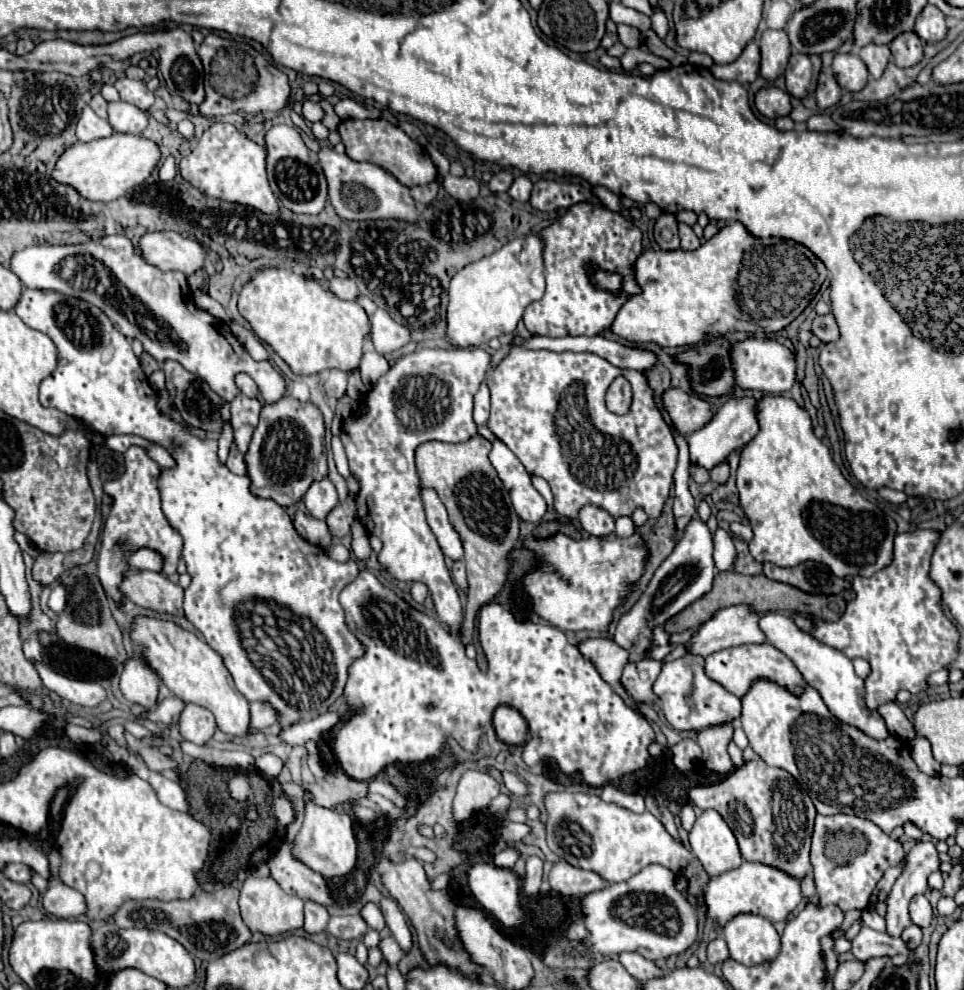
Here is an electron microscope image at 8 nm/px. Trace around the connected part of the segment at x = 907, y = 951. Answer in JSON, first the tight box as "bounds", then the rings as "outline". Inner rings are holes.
{"bounds":[853,926,913,960],"outline":[[[867,926],[853,938],[853,954],[857,960],[869,960],[873,956],[897,956],[903,954],[913,960],[913,948],[909,948],[901,938],[889,938],[885,932],[875,932]]]}

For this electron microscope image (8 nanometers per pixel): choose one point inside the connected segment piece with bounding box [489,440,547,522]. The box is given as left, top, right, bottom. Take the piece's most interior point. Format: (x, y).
(527, 502)

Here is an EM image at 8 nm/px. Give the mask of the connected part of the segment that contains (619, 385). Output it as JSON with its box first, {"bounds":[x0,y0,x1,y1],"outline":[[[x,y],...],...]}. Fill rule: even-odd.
{"bounds":[607,378,631,414],"outline":[[[617,378],[613,386],[609,386],[607,390],[607,406],[615,414],[625,414],[629,410],[629,402],[631,402],[629,382],[625,378]]]}

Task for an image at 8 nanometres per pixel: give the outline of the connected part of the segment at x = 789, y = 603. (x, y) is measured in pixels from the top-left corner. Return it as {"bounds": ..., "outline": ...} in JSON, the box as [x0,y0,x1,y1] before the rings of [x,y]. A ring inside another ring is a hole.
{"bounds":[663,572,845,634],"outline":[[[719,572],[715,582],[713,582],[713,590],[705,596],[701,596],[699,600],[695,600],[693,604],[689,604],[685,610],[681,610],[681,614],[675,614],[671,620],[667,620],[663,624],[663,630],[673,634],[673,632],[685,632],[685,630],[695,630],[701,622],[705,622],[705,618],[711,618],[715,610],[719,608],[727,608],[727,606],[735,606],[735,604],[747,604],[751,606],[755,612],[765,614],[765,612],[797,612],[797,614],[817,614],[821,620],[825,622],[833,622],[839,620],[839,616],[843,616],[845,612],[845,600],[843,596],[811,596],[811,594],[801,594],[801,590],[793,588],[793,586],[785,586],[783,582],[773,582],[769,578],[761,576],[743,576],[739,572]]]}

